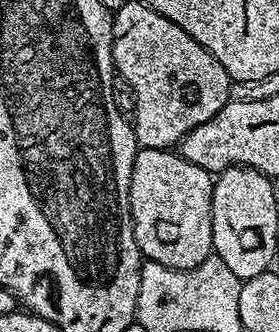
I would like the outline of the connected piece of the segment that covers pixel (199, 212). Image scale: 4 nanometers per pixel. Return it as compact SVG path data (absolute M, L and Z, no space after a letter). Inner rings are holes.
M140 148L134 158L130 178L130 210L134 238L144 260L153 260L167 268L188 270L198 267L212 251L212 181L213 173L186 162L179 151L167 148Z

